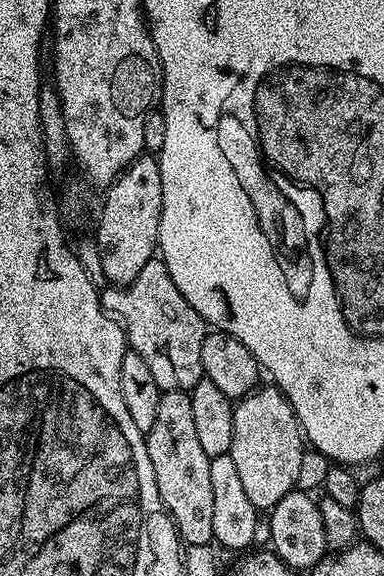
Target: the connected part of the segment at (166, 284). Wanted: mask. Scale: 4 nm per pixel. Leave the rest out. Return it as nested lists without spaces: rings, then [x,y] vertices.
[[[162,258],[145,262],[141,274],[137,274],[131,284],[104,287],[99,301],[105,311],[123,325],[130,351],[141,354],[153,374],[153,382],[157,382],[163,392],[190,393],[191,388],[204,379],[201,346],[209,325],[189,306],[185,294],[177,290],[177,282],[173,282]]]

